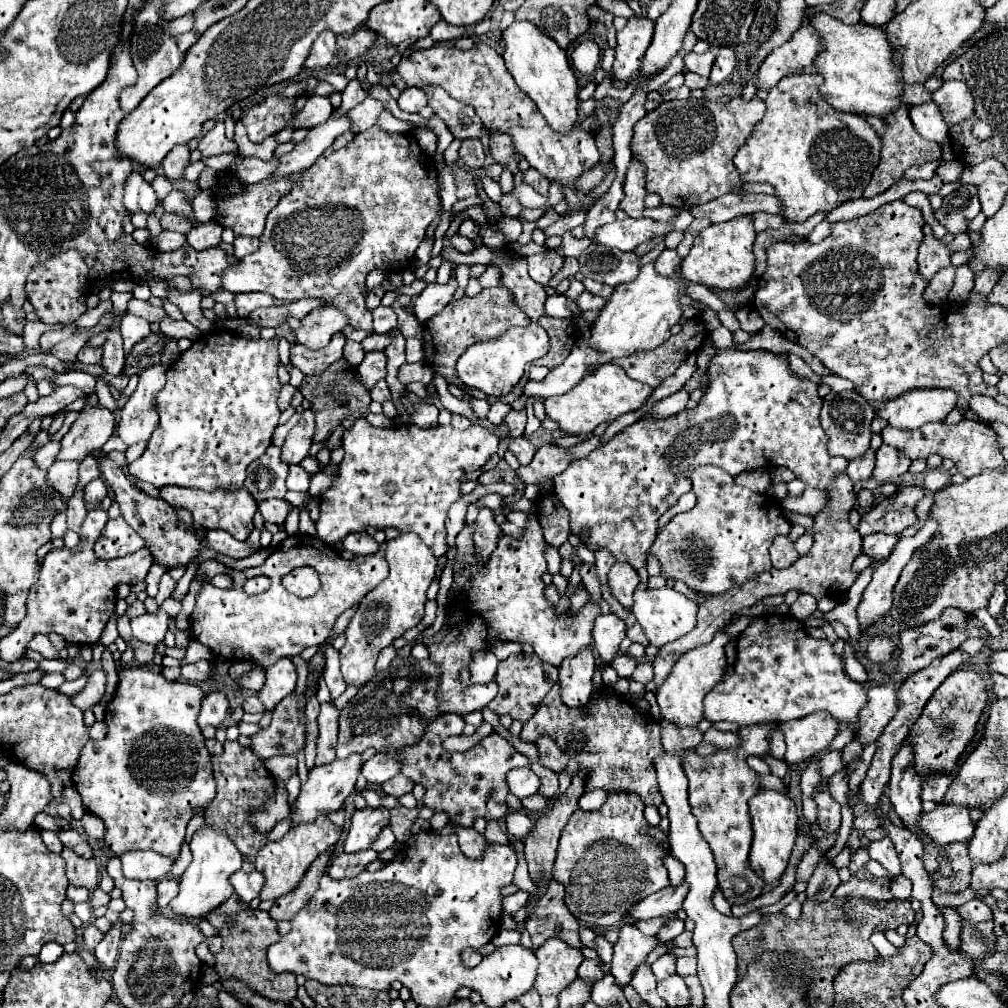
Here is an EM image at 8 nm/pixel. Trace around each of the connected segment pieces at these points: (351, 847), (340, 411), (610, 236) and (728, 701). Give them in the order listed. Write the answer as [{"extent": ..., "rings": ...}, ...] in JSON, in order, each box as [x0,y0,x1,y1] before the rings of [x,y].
[{"extent":[344,807,390,853],"rings":[[[366,807],[362,811],[354,811],[344,851],[346,853],[358,853],[358,851],[368,849],[372,845],[372,841],[376,841],[380,829],[384,825],[388,825],[388,821],[390,821],[388,809]]]},{"extent":[298,359,372,441],"rings":[[[346,359],[336,361],[336,365],[328,367],[320,375],[312,375],[312,377],[306,375],[302,385],[298,387],[298,391],[304,395],[304,399],[308,399],[312,403],[312,413],[316,417],[314,441],[326,441],[340,419],[344,419],[350,411],[366,411],[366,407],[372,401],[368,389],[360,381],[360,375],[356,371],[356,367],[352,367]]]},{"extent":[594,219,672,251],"rings":[[[622,219],[622,221],[612,221],[608,225],[602,225],[594,233],[594,241],[606,245],[606,247],[616,247],[620,251],[632,251],[636,245],[650,241],[656,235],[666,235],[672,231],[672,223],[658,223],[652,219]]]},{"extent":[704,615,868,733],"rings":[[[790,615],[759,617],[738,637],[738,663],[734,673],[724,677],[704,697],[704,719],[712,723],[730,721],[744,727],[802,719],[820,709],[856,733],[858,717],[868,695],[860,683],[844,673],[844,661],[834,653],[832,643],[828,639],[812,639],[805,626]]]}]

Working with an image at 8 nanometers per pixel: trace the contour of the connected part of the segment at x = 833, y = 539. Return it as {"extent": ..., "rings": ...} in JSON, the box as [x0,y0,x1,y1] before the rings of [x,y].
{"extent":[654,475,862,685],"rings":[[[840,475],[836,479],[834,485],[830,485],[828,489],[828,505],[826,509],[822,509],[816,517],[814,517],[814,545],[810,549],[808,555],[800,557],[794,565],[786,567],[786,569],[770,569],[760,573],[756,579],[750,579],[738,587],[732,587],[720,595],[710,595],[704,599],[704,603],[700,603],[700,611],[698,611],[698,625],[684,637],[660,647],[656,659],[654,659],[654,681],[656,685],[660,685],[666,675],[670,673],[674,661],[688,649],[694,649],[698,645],[704,645],[708,641],[712,641],[714,633],[720,631],[734,613],[738,613],[740,609],[752,607],[756,601],[760,601],[762,597],[768,595],[786,595],[788,591],[798,591],[798,593],[808,593],[814,595],[816,599],[822,597],[830,597],[834,601],[844,599],[850,585],[856,581],[856,573],[850,569],[852,561],[862,553],[862,537],[856,529],[850,527],[848,523],[848,511],[854,505],[854,483],[848,475]]]}

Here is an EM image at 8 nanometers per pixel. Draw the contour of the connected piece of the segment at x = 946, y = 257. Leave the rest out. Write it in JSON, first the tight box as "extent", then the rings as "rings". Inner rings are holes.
{"extent":[918,237,952,281],"rings":[[[924,237],[920,249],[918,249],[918,265],[920,265],[920,273],[926,281],[932,279],[932,275],[950,265],[950,257],[952,257],[952,251],[950,247],[938,239],[938,237]]]}

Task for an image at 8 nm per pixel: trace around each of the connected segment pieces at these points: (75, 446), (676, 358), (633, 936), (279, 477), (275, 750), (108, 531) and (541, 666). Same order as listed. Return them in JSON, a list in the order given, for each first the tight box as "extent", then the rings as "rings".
[{"extent":[56,403,116,461],"rings":[[[100,403],[86,405],[62,439],[62,451],[56,459],[82,461],[88,453],[92,453],[92,449],[100,449],[108,441],[108,437],[114,433],[114,427],[116,421],[110,409],[104,409]]]},{"extent":[614,317,708,387],"rings":[[[694,317],[694,319],[688,319],[688,321],[682,325],[682,331],[680,331],[678,335],[672,335],[668,341],[664,341],[664,345],[660,345],[660,347],[656,347],[656,349],[652,349],[652,351],[632,353],[632,355],[622,357],[622,359],[618,357],[614,363],[620,365],[620,367],[628,373],[628,377],[632,377],[632,379],[636,379],[636,381],[640,381],[640,383],[646,383],[646,385],[650,385],[650,387],[658,387],[658,385],[662,385],[662,381],[664,381],[666,377],[670,377],[670,375],[680,367],[680,363],[682,363],[690,353],[694,353],[694,351],[702,345],[702,341],[704,341],[706,337],[708,337],[708,331],[706,331],[702,319],[700,319],[700,317]]]},{"extent":[610,925,669,987],"rings":[[[620,925],[618,927],[618,941],[614,945],[614,959],[610,965],[610,973],[616,979],[616,985],[624,987],[630,983],[634,969],[646,961],[648,953],[660,945],[669,946],[658,937],[644,935],[636,925]]]},{"extent":[244,445,288,501],"rings":[[[270,445],[262,457],[248,465],[248,475],[244,487],[252,493],[256,501],[264,501],[270,497],[284,499],[286,495],[286,475],[288,465],[280,459],[280,447]]]},{"extent":[252,685,316,759],"rings":[[[308,685],[304,697],[288,695],[272,711],[272,723],[252,735],[252,749],[260,759],[274,755],[296,755],[304,747],[304,725],[298,719],[298,707],[306,705],[306,699],[316,693],[316,685]]]},{"extent":[96,519,144,559],"rings":[[[122,519],[108,521],[100,539],[96,541],[96,555],[100,559],[116,559],[144,547],[144,539]]]},{"extent":[488,653,558,723],"rings":[[[524,653],[518,655],[510,655],[508,659],[500,661],[498,671],[496,671],[496,683],[500,687],[498,695],[488,703],[488,707],[496,713],[496,715],[510,715],[512,719],[518,719],[522,723],[526,723],[532,713],[536,713],[540,701],[544,699],[544,695],[552,689],[552,685],[558,681],[558,669],[544,663],[538,655],[534,657],[526,657]]]}]

